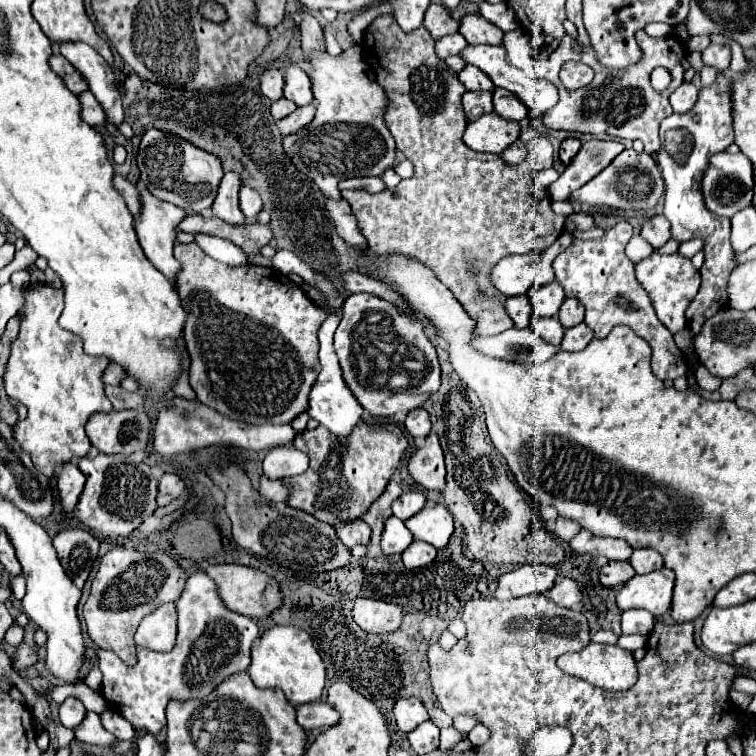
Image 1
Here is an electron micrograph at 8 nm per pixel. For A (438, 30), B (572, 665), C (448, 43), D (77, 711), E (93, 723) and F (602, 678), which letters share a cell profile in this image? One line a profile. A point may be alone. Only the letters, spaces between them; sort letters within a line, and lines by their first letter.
A
B F
C
D
E

